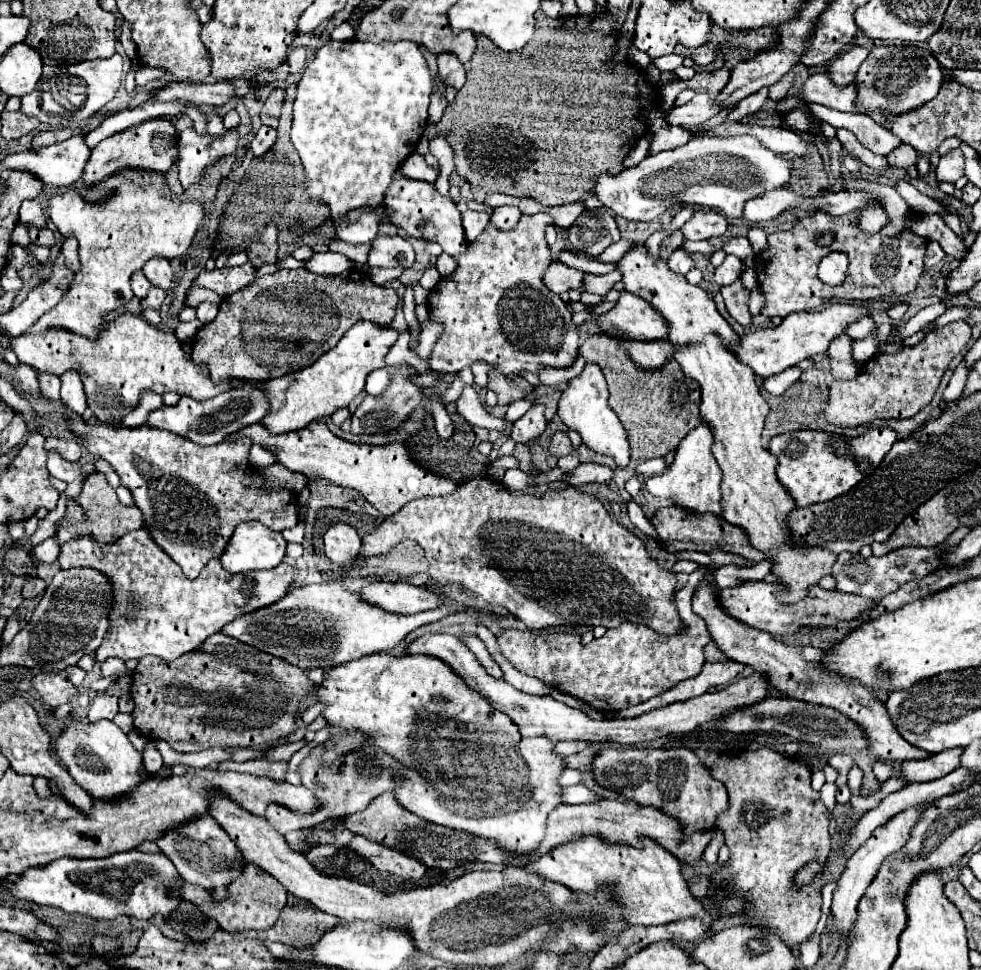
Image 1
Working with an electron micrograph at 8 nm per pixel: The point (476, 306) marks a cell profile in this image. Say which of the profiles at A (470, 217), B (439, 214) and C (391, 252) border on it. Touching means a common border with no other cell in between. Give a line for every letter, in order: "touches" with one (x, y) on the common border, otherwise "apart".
A: touches (481, 233)
B: touches (464, 251)
C: apart

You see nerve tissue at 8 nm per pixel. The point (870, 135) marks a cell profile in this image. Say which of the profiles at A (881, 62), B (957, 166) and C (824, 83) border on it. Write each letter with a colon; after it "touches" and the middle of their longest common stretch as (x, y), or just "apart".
A: touches (874, 119)
B: apart
C: touches (829, 107)

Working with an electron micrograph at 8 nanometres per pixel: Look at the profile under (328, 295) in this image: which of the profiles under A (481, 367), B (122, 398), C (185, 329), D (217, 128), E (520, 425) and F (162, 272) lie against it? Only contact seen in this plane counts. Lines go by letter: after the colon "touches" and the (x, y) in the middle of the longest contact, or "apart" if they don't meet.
A: apart
B: touches (209, 374)
C: touches (197, 331)
D: apart
E: apart
F: apart

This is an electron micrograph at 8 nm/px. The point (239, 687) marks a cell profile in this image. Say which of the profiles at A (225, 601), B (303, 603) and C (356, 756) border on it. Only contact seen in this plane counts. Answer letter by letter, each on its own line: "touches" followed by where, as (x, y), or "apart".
A: touches (183, 654)
B: touches (263, 651)
C: apart

